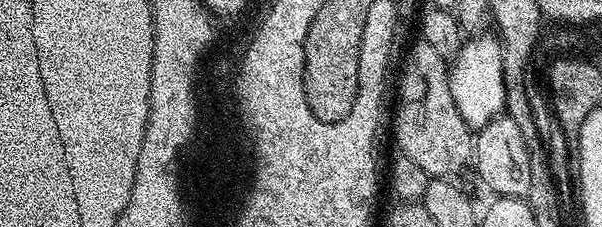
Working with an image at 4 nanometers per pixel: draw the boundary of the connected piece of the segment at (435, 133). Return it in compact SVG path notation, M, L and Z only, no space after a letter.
M415 41L402 63L402 76L398 79L398 112L394 115L394 139L398 142L398 151L410 158L429 177L454 177L457 171L471 166L474 158L474 140L472 128L460 117L456 101L452 99L450 88L450 69L448 60L440 57L432 45Z

